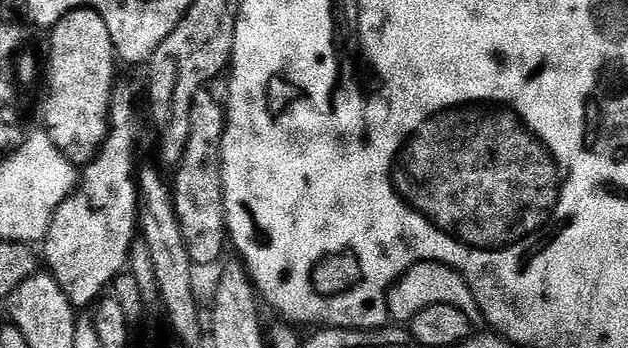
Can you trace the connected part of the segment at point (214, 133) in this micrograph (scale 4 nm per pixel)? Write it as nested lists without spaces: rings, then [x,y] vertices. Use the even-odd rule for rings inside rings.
[[[202,88],[198,95],[194,95],[190,107],[190,137],[186,139],[186,151],[175,170],[176,181],[171,182],[182,239],[186,239],[186,251],[190,251],[190,259],[196,267],[214,264],[223,255],[224,245],[226,249],[230,241],[224,214],[224,184],[220,174],[226,109],[221,98],[219,101],[208,92],[207,88]]]

